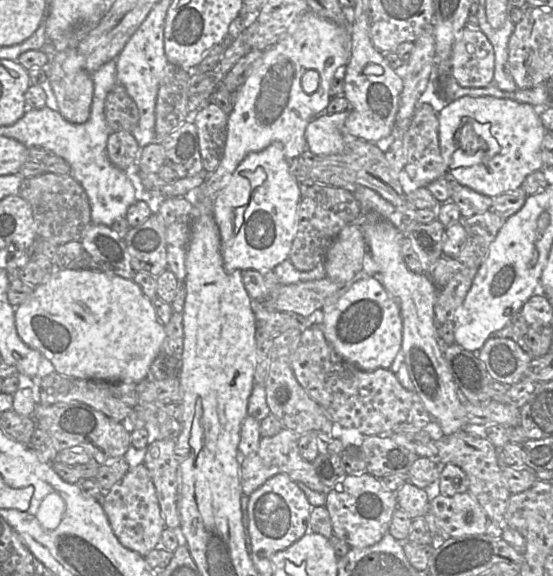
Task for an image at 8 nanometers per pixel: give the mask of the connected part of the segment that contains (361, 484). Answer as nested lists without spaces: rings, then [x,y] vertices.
[[[364,472],[358,475],[347,474],[337,488],[327,493],[325,506],[330,515],[334,535],[345,541],[351,548],[365,548],[378,543],[388,532],[392,515],[397,508],[397,499],[396,493],[388,490],[381,479]]]

